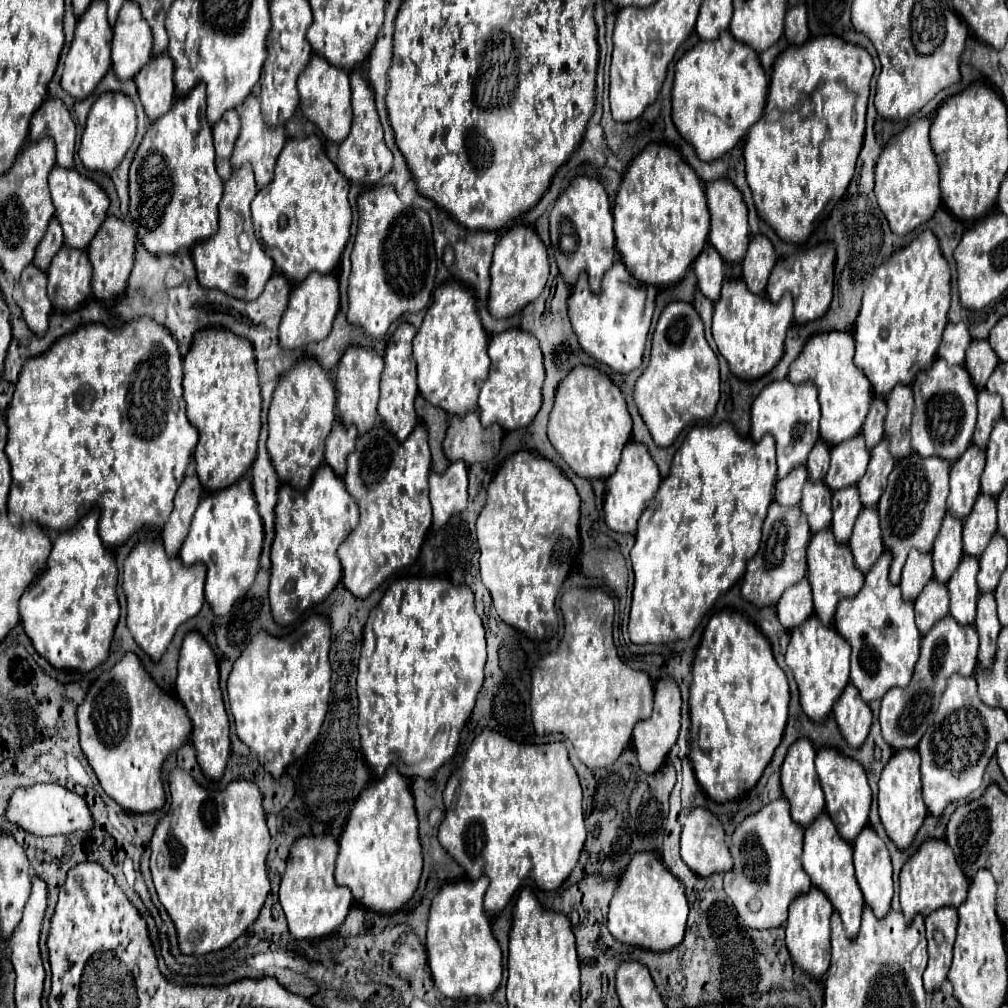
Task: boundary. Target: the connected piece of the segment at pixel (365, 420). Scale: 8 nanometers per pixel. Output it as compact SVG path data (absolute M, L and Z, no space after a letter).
M348 346L344 356L338 362L336 368L336 408L342 424L350 426L354 424L360 434L370 430L378 418L376 406L378 406L378 382L380 382L382 368L382 356L372 348L362 346Z

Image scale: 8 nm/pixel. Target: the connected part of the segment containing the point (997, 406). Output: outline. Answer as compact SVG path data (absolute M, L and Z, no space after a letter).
M978 390L978 418L974 430L974 444L986 448L992 424L1002 416L1002 402L998 394L990 394L988 390Z

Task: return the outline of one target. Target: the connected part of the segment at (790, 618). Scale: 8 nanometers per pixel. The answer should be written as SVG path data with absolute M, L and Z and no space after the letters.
M808 578L786 588L782 598L776 604L776 610L778 610L780 624L788 630L806 622L806 618L810 618L814 614L812 590L810 590L810 584L808 584Z

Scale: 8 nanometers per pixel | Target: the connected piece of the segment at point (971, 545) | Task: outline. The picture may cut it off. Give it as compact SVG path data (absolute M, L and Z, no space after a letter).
M978 494L970 516L964 518L964 554L978 558L996 530L996 500L988 494Z

